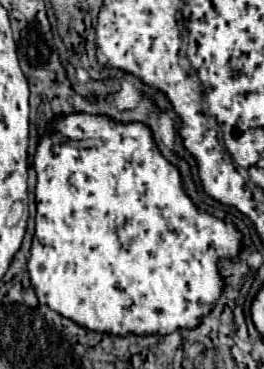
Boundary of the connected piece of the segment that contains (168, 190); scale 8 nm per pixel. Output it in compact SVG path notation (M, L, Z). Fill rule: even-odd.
M73 113L73 115L57 115L47 123L45 135L39 139L35 151L35 171L37 171L37 187L35 187L35 201L37 201L37 219L35 219L35 235L31 243L31 257L27 259L27 271L31 279L31 287L41 305L57 311L59 315L75 321L77 325L109 335L169 335L177 329L193 329L209 311L215 307L225 281L217 269L219 259L237 259L243 251L243 235L235 225L217 219L215 215L201 211L191 197L183 189L183 179L179 169L169 163L151 135L149 125L141 121L133 123L119 123L113 121L109 115L91 115L91 113Z

